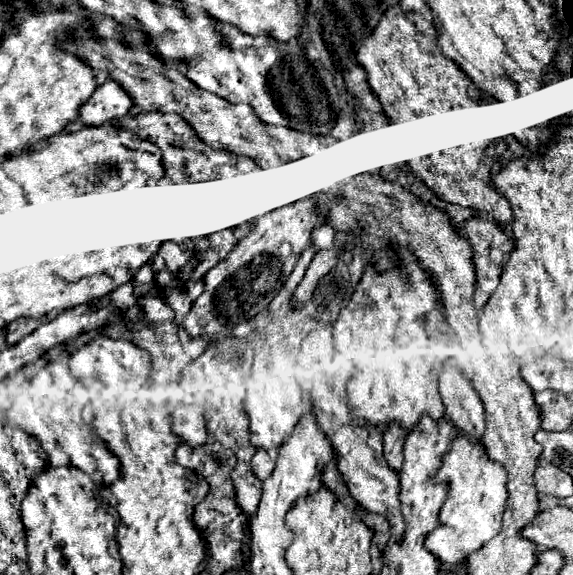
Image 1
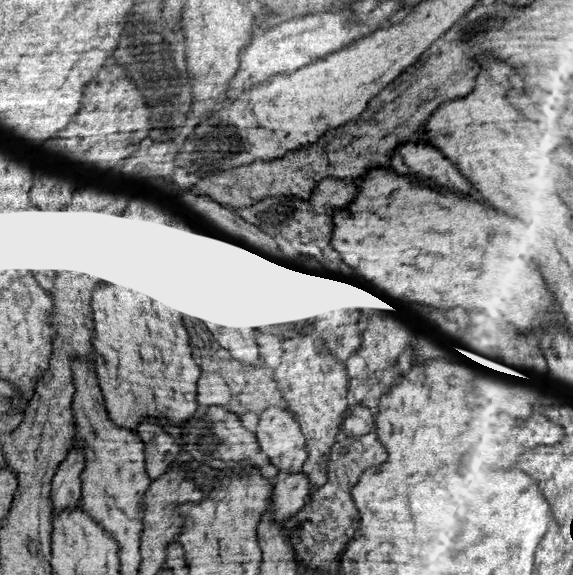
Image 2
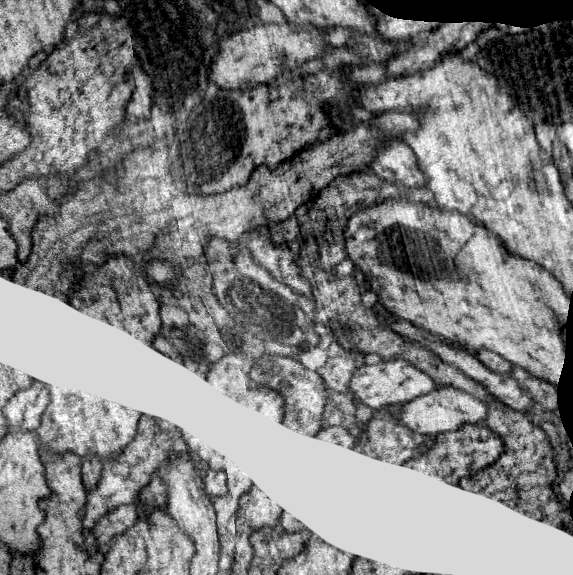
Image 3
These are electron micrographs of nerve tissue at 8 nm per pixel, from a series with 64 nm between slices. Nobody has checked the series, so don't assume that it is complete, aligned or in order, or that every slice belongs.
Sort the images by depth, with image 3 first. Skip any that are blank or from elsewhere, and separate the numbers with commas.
3, 1, 2

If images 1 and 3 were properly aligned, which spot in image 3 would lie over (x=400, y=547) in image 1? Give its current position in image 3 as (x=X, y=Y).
(x=76, y=550)

